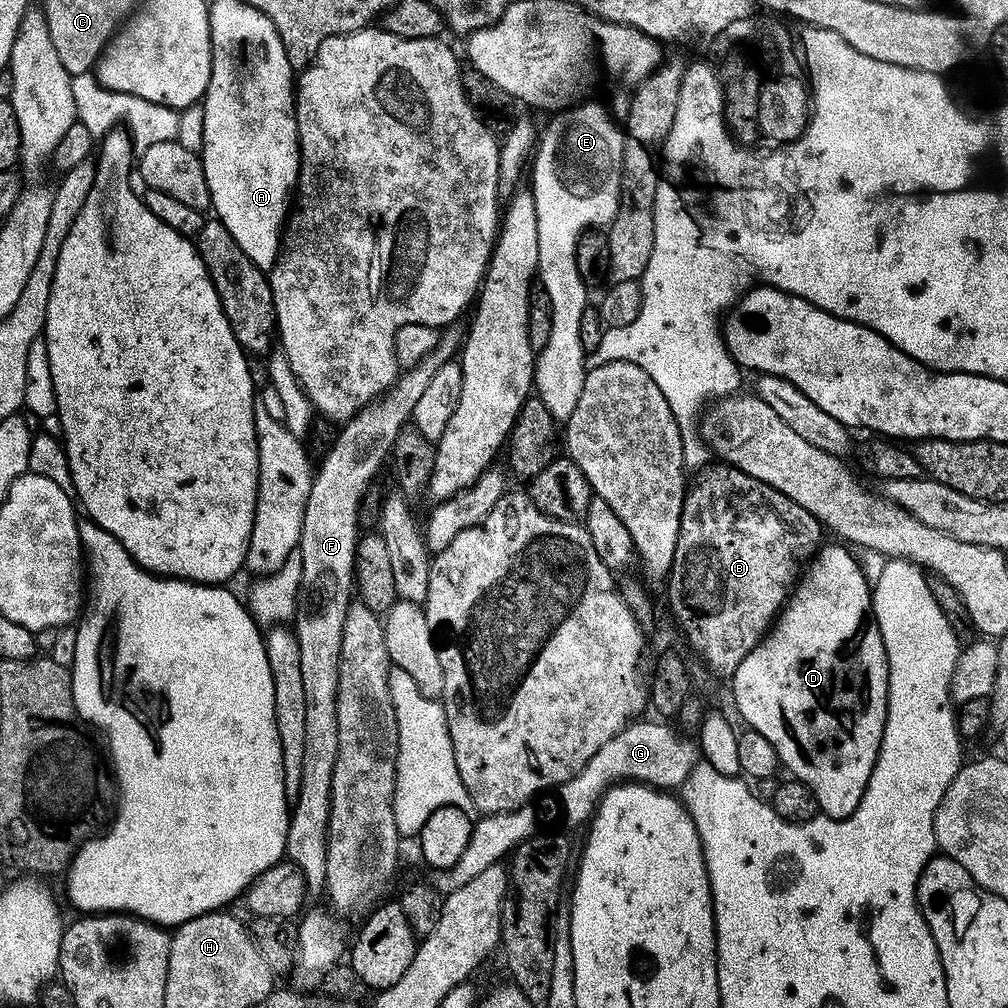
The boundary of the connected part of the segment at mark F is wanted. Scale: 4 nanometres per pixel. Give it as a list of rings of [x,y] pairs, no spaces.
[[[456,330],[441,335],[440,344],[431,356],[418,366],[407,369],[395,386],[341,427],[344,429],[337,434],[336,441],[329,446],[324,461],[318,464],[312,477],[298,545],[302,556],[302,578],[294,617],[298,658],[302,658],[302,686],[306,686],[306,750],[302,758],[300,792],[290,808],[286,849],[287,859],[296,864],[304,876],[305,893],[309,899],[321,897],[326,890],[328,815],[332,805],[334,762],[338,758],[336,687],[346,610],[354,594],[360,503],[364,500],[368,483],[389,459],[398,434],[411,421],[414,406],[418,406],[418,398],[422,398],[430,378],[434,378],[436,371],[457,355],[462,336],[452,331]]]

